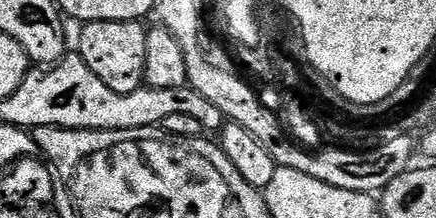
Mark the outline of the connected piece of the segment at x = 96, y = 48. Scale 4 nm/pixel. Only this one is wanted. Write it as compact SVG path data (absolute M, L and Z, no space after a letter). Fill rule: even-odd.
M142 21L89 22L82 27L79 34L79 57L89 64L90 70L104 82L108 88L118 94L137 92L145 84L145 40L148 27Z

